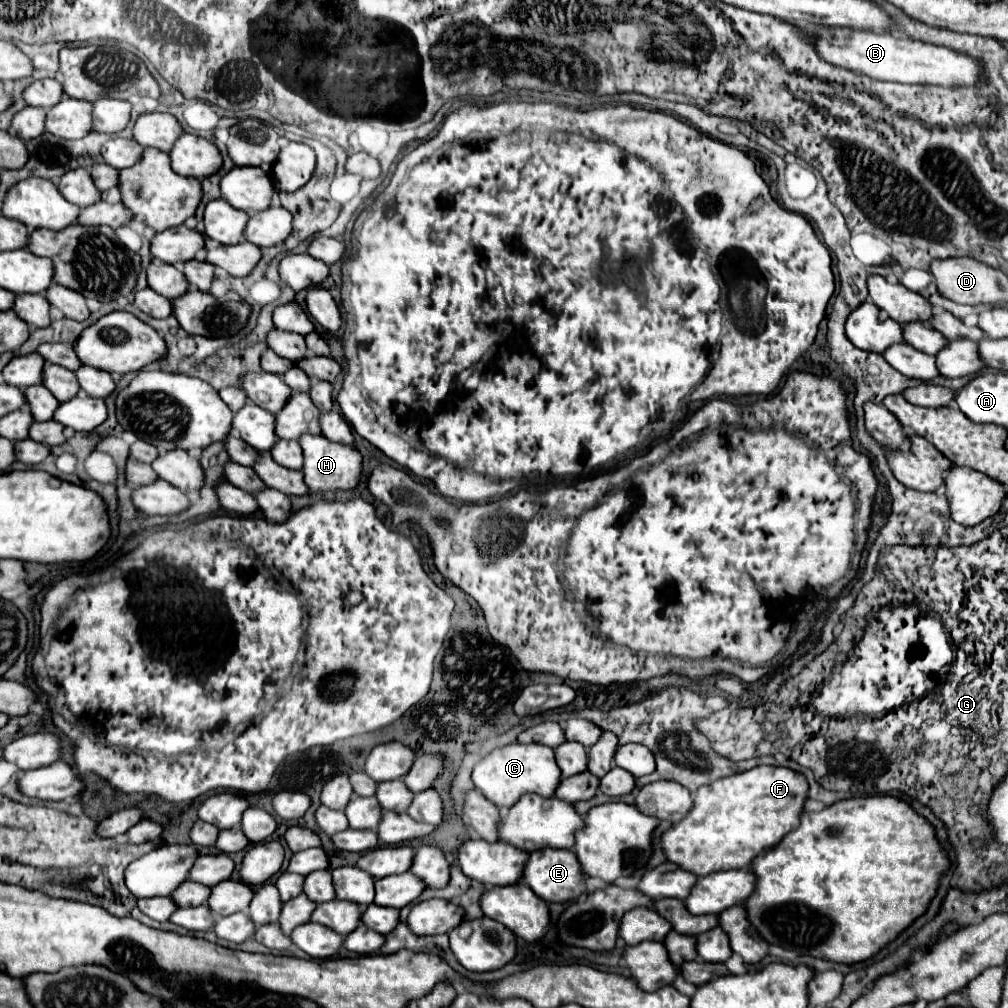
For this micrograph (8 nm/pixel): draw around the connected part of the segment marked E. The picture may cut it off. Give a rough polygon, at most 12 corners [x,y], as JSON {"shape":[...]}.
{"shape":[[575,852],[529,856],[523,882],[545,902],[587,894]]}

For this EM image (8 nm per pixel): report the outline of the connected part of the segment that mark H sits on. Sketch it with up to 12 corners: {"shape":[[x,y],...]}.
{"shape":[[301,436],[311,492],[357,488],[363,458],[325,436]]}

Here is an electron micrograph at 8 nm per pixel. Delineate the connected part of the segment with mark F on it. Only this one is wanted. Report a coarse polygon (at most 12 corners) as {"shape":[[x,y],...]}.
{"shape":[[757,766],[701,786],[663,834],[669,862],[749,868],[799,826],[801,772]]}

